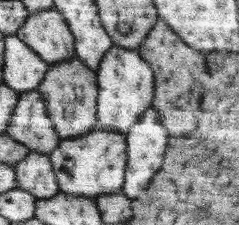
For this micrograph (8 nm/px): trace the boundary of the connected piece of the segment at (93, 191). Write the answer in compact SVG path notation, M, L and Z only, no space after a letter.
M96 126L81 137L61 139L61 144L49 154L59 192L94 199L103 193L117 193L125 186L127 153L126 136Z

